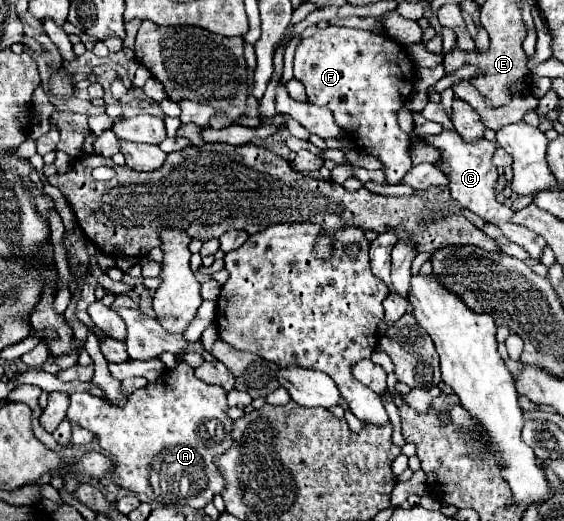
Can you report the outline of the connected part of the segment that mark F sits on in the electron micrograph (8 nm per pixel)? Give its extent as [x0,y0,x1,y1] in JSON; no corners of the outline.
[295,25,413,185]

